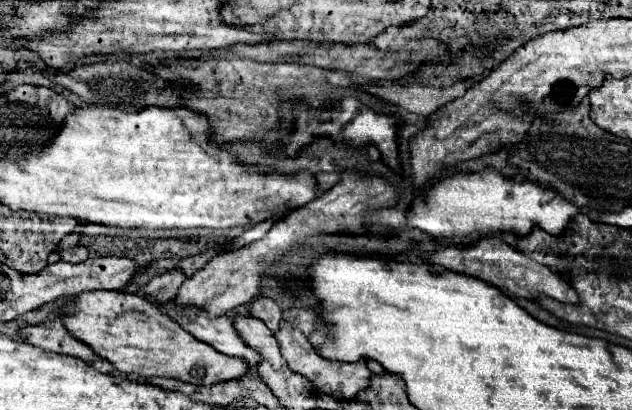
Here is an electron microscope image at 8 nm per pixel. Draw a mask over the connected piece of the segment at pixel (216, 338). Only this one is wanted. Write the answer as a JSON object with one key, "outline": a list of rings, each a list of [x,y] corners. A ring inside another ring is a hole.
{"outline":[[[166,304],[160,308],[166,314],[170,314],[172,320],[180,322],[194,338],[210,344],[214,350],[218,350],[226,356],[242,358],[250,368],[258,368],[258,364],[262,362],[260,352],[250,348],[248,344],[244,344],[244,340],[240,338],[238,330],[234,328],[234,324],[228,316],[218,316],[216,320],[208,320],[208,318],[200,316],[200,320],[192,320],[192,324],[184,324],[184,320],[180,320],[180,316],[176,316],[176,312],[168,312]]]}

